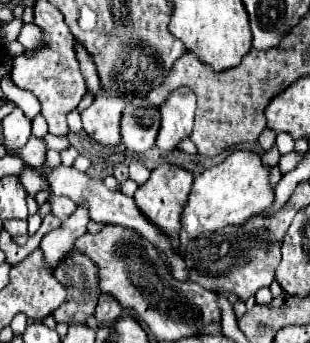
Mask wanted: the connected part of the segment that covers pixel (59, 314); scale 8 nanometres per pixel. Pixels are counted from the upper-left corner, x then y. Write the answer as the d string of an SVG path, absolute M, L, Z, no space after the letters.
M73 256L55 268L55 276L67 288L67 300L53 312L55 320L85 324L93 316L99 296L95 264L87 256Z

